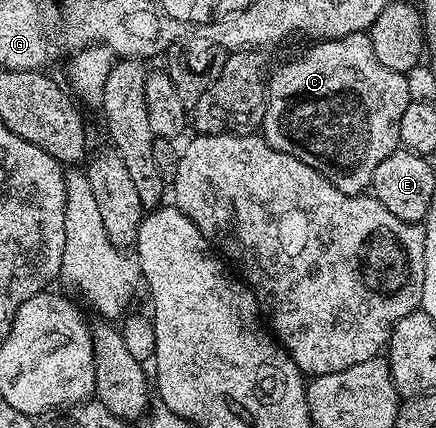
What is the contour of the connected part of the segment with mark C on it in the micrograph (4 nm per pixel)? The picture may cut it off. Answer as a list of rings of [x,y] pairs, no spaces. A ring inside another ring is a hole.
[[[367,33],[320,40],[309,46],[312,47],[305,54],[300,54],[297,58],[292,58],[289,62],[282,63],[273,74],[271,71],[270,77],[266,82],[268,107],[266,108],[266,116],[264,117],[262,137],[274,148],[278,148],[282,152],[286,152],[290,156],[302,160],[302,164],[310,164],[310,168],[314,168],[314,172],[318,172],[326,180],[330,180],[330,184],[334,184],[334,188],[338,188],[338,192],[342,192],[343,194],[365,193],[371,187],[374,168],[378,168],[378,164],[382,164],[382,160],[386,160],[386,156],[390,156],[400,146],[402,112],[406,112],[409,102],[412,101],[412,97],[408,91],[407,77],[394,72],[390,68],[386,68],[386,64],[378,61],[378,56],[374,56],[374,44]]]

